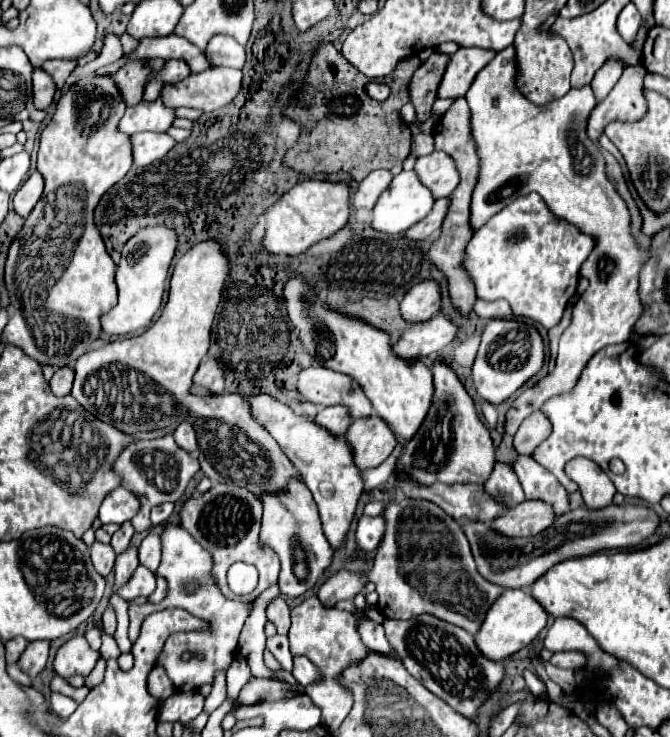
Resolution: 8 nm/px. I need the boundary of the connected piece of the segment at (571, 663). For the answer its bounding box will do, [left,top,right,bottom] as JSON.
[550,651,586,669]

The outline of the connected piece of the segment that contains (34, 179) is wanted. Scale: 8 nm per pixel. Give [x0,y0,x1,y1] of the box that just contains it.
[14,171,44,217]

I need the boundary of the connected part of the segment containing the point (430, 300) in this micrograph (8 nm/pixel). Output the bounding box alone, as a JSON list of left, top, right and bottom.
[400,281,440,323]

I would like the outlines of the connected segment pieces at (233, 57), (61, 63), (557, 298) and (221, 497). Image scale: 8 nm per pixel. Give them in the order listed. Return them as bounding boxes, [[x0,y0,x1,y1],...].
[[206,35,246,69],[42,59,78,87],[462,193,594,329],[180,483,280,601]]

